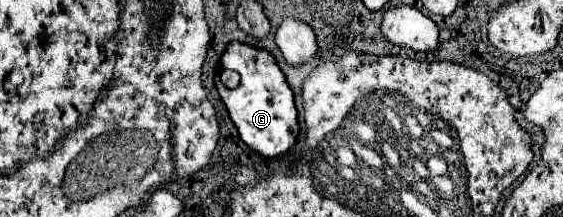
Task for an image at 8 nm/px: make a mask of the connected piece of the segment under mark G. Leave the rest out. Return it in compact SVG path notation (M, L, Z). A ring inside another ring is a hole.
M230 43L222 55L220 65L222 69L240 73L240 85L236 89L228 89L220 77L216 77L216 89L230 113L230 119L238 127L240 139L264 159L274 159L288 153L296 145L300 133L298 111L294 105L294 93L288 87L286 77L276 65L274 57L266 49L256 49L244 43Z

